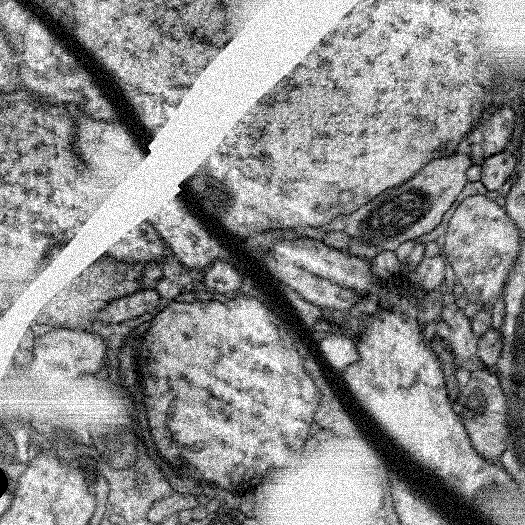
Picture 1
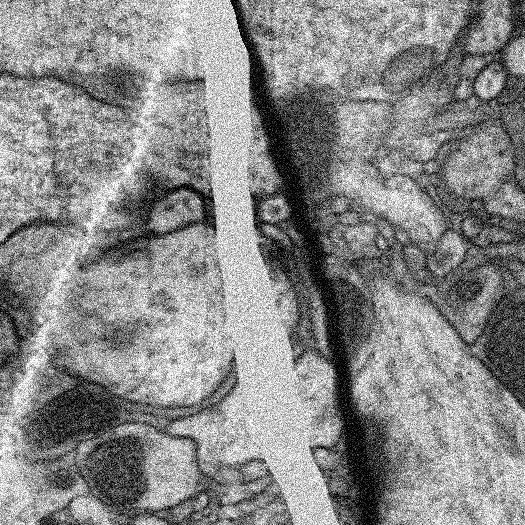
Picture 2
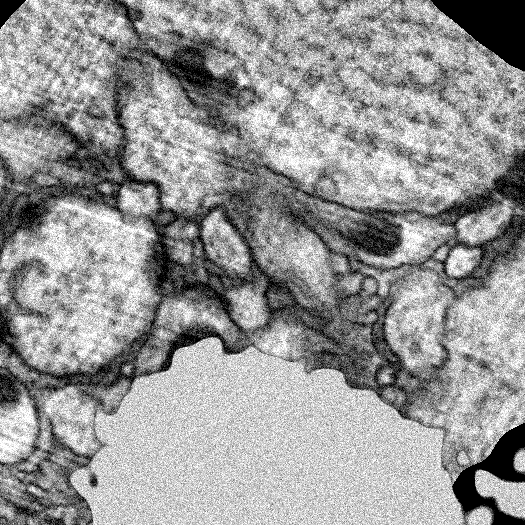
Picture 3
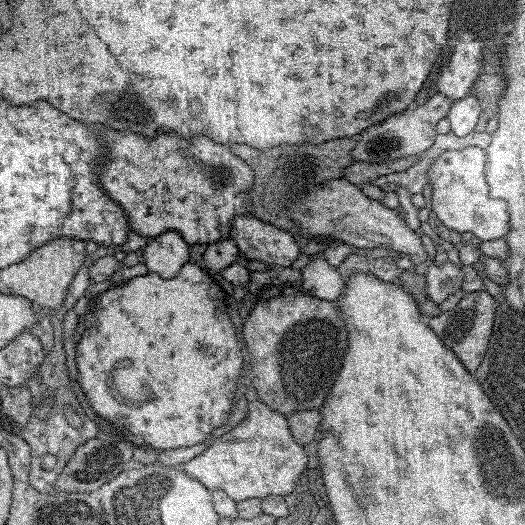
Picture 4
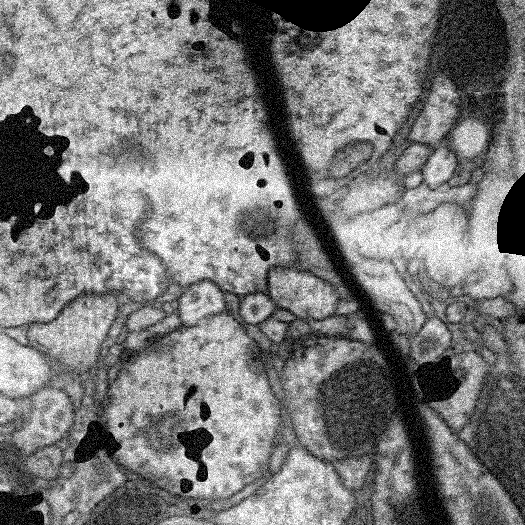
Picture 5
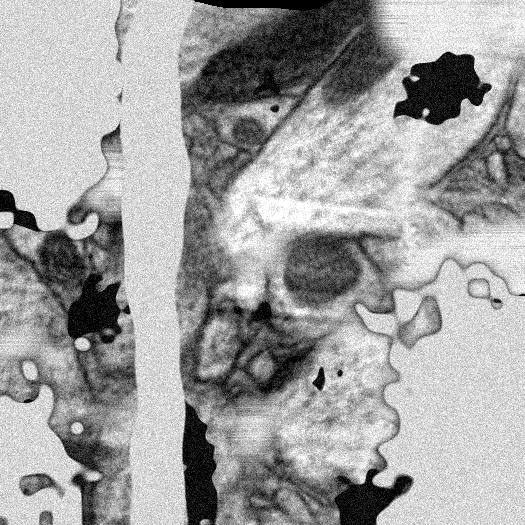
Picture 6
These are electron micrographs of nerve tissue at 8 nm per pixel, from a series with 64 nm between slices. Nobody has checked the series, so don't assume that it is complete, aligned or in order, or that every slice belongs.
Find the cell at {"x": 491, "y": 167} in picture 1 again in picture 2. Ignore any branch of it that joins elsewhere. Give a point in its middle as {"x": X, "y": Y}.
{"x": 489, "y": 85}

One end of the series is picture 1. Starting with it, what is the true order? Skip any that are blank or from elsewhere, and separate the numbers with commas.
1, 6, 3, 4, 5, 2

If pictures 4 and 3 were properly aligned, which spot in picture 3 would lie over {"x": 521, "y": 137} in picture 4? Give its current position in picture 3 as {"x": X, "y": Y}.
{"x": 497, "y": 309}

